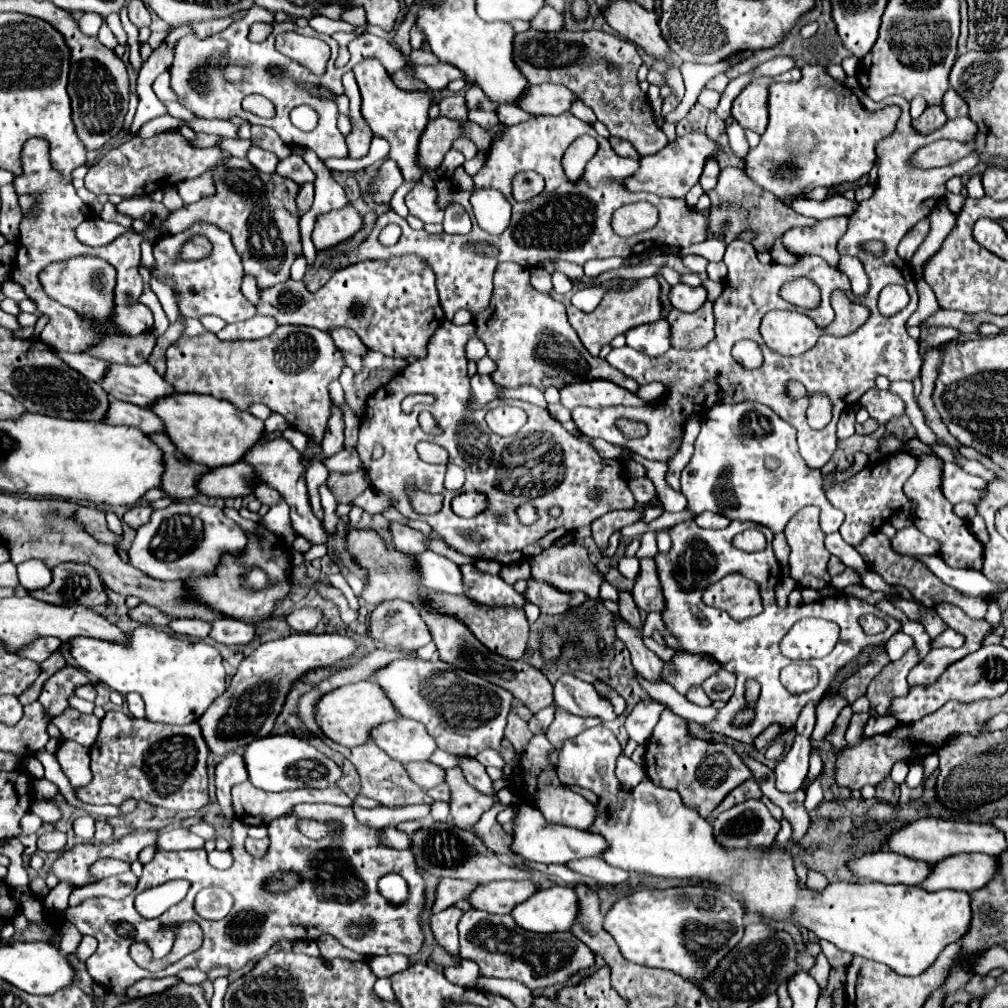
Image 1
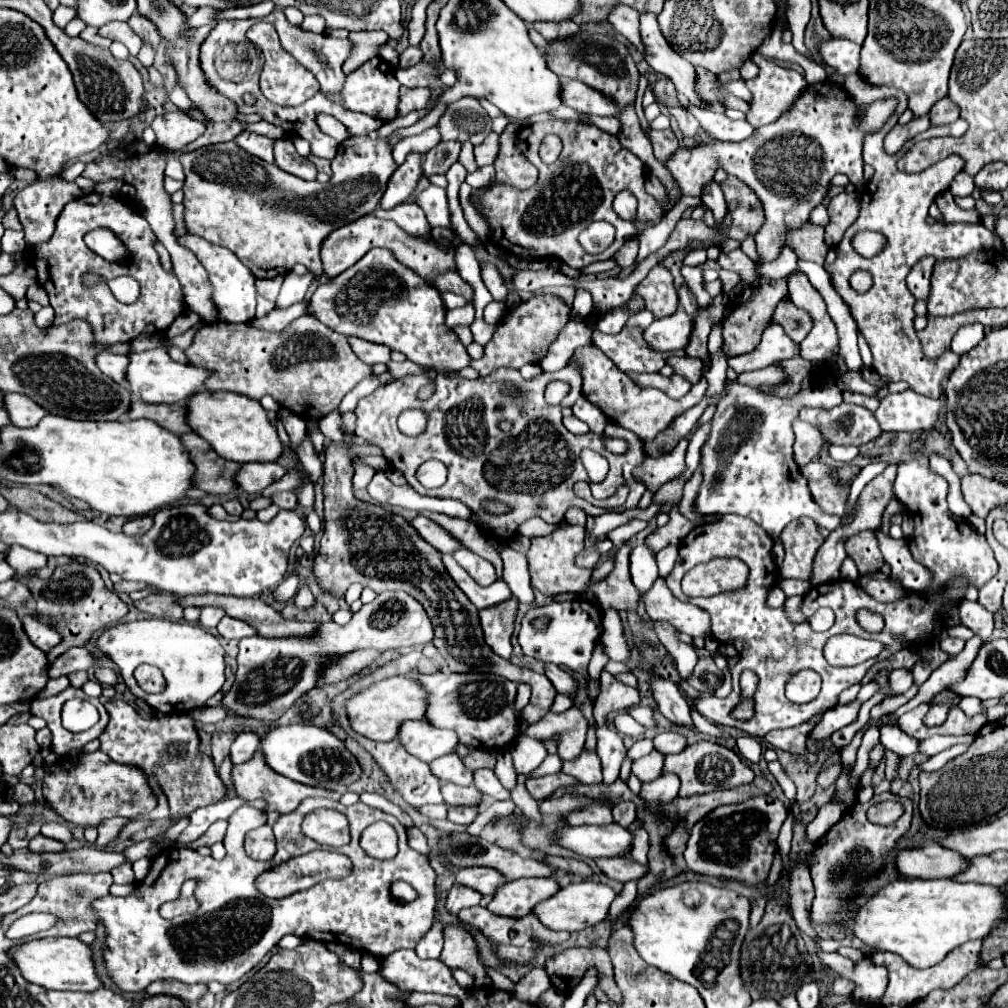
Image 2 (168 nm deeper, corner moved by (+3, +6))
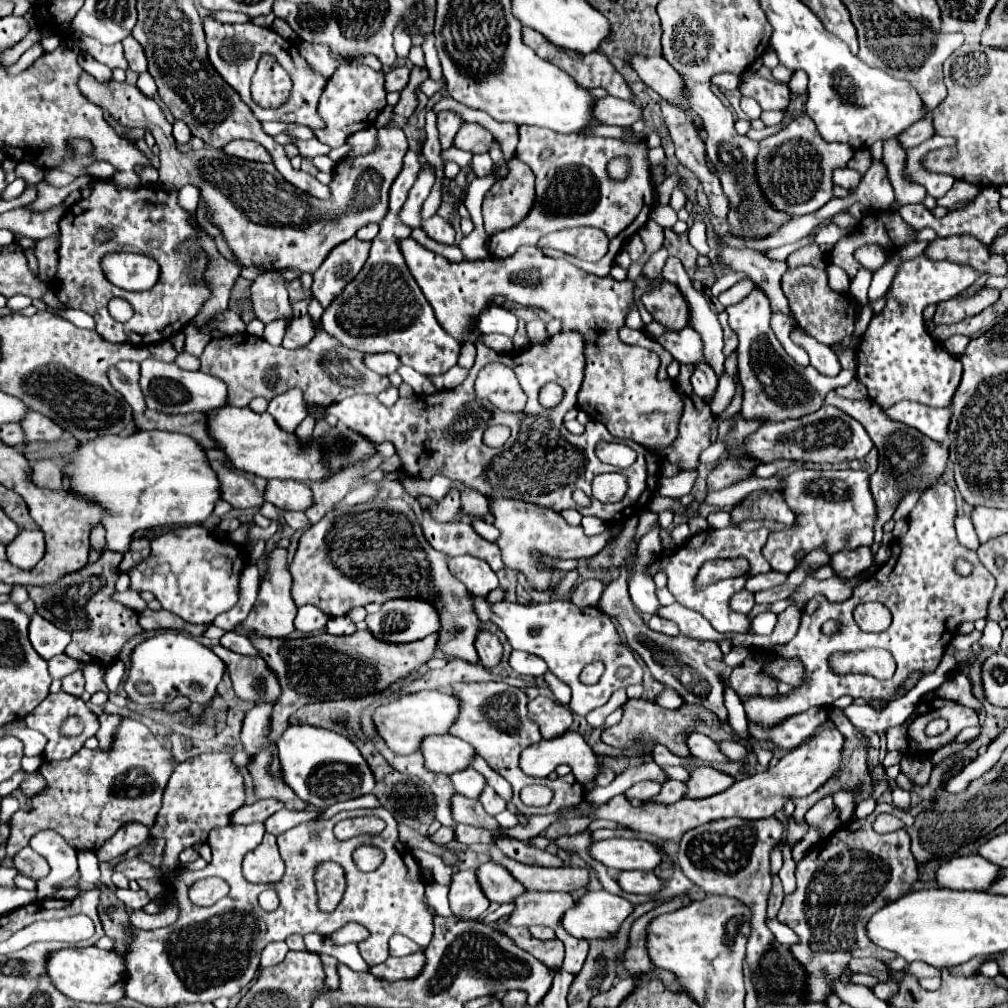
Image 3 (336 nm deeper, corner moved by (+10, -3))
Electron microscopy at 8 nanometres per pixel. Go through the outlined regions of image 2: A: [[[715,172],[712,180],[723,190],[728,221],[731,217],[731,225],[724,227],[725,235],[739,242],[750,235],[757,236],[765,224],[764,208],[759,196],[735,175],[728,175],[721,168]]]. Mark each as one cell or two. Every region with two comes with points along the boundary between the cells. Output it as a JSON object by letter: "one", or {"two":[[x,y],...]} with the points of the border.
{"A":"one"}

